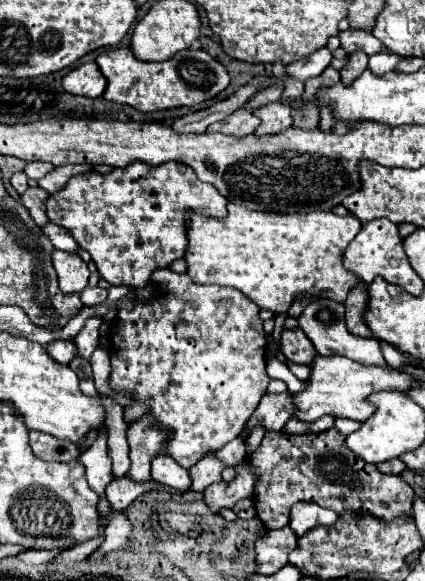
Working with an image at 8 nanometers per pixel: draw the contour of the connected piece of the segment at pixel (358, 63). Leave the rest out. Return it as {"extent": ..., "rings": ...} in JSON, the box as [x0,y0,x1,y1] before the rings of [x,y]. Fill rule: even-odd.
{"extent":[341,52,369,86],"rings":[[[353,52],[349,56],[349,64],[341,70],[341,82],[345,86],[351,86],[351,82],[355,78],[359,78],[359,74],[363,74],[363,70],[367,68],[367,60],[369,60],[369,56],[365,52]]]}

